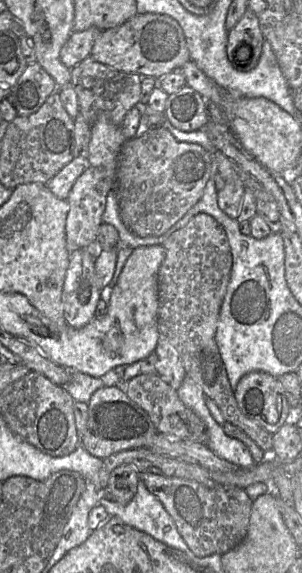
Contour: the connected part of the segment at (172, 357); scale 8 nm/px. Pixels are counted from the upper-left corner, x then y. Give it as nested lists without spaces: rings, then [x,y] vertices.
[[[159,340],[154,353],[158,357],[155,365],[156,374],[173,389],[178,390],[186,372],[177,350],[167,342]]]

